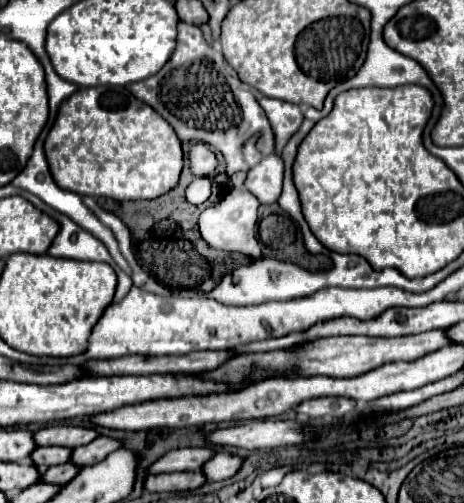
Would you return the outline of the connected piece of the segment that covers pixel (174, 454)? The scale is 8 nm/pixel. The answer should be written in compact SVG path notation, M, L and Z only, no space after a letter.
M184 448L184 450L170 450L154 464L146 468L148 474L162 474L162 472L198 472L202 462L214 454L210 448Z

